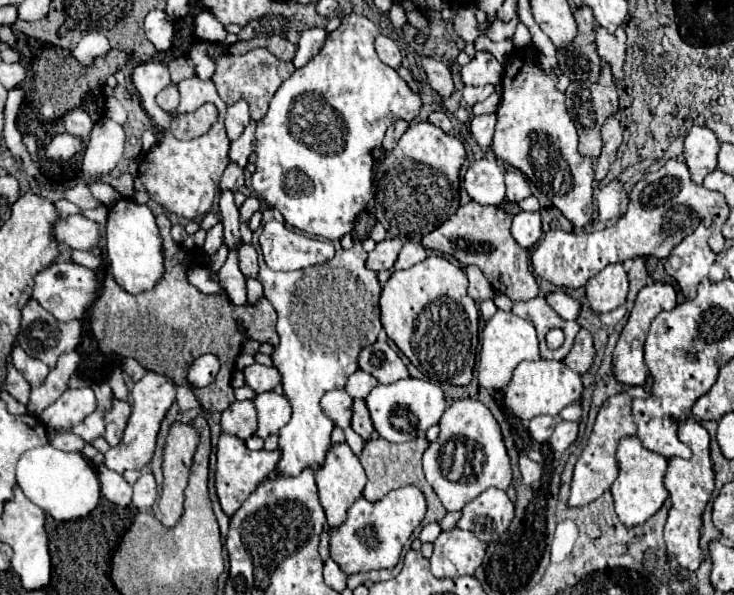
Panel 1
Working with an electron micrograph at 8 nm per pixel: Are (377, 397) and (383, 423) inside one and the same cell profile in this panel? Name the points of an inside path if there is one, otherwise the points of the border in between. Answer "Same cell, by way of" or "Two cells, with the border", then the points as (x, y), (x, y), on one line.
Same cell, by way of (384, 413)

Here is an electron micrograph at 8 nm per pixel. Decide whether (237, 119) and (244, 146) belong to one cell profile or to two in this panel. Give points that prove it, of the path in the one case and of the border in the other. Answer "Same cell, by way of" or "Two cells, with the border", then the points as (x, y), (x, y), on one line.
Two cells, with the border (231, 142), (235, 141), (236, 139), (239, 139), (242, 136), (242, 133), (244, 133), (244, 129), (246, 129), (246, 127), (250, 124), (251, 120)

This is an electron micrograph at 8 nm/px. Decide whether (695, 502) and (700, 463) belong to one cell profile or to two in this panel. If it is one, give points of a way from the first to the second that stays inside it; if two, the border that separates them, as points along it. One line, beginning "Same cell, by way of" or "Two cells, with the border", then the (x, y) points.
Same cell, by way of (686, 488)

